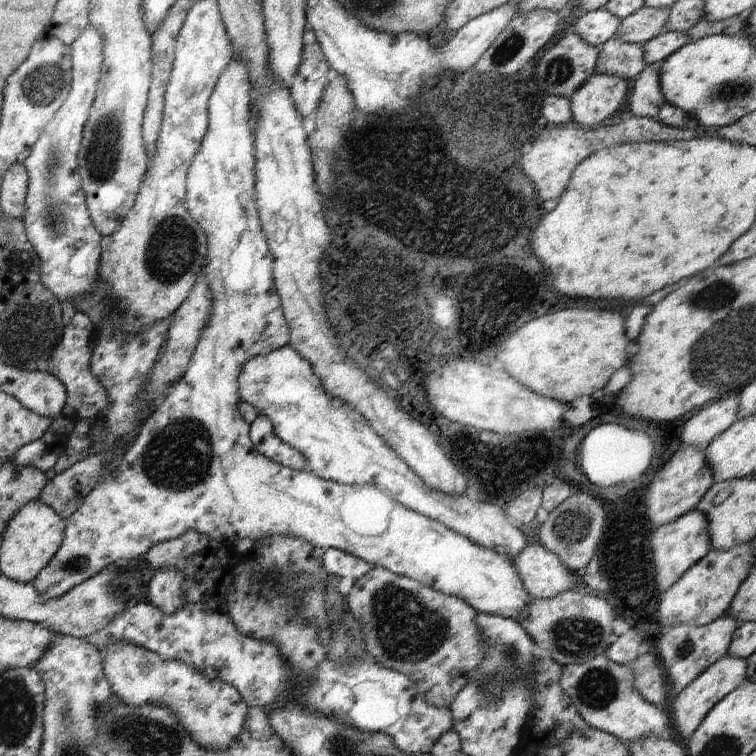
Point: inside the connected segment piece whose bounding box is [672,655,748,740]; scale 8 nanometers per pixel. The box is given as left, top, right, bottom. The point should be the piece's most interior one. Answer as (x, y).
(692, 705)

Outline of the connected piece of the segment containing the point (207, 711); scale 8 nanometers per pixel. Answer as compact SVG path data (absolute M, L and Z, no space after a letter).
M112 642L100 654L112 693L124 706L142 708L152 704L168 708L198 748L228 750L240 736L249 707L234 686L217 679L210 680L192 666L178 660L163 660L158 654L134 644Z

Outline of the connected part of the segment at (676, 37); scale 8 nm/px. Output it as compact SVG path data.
M671 31L661 33L646 42L644 46L644 63L646 65L663 62L669 58L674 52L683 48L686 44L692 42L692 38L687 32Z

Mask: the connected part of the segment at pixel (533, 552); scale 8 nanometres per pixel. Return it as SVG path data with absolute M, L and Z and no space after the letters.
M538 543L532 546L527 545L512 562L518 576L520 576L520 580L522 580L522 584L524 584L524 588L526 588L526 592L532 596L532 599L544 600L552 598L560 592L573 591L578 581L576 573L564 568L564 564L560 562L560 558L556 554L545 550Z

